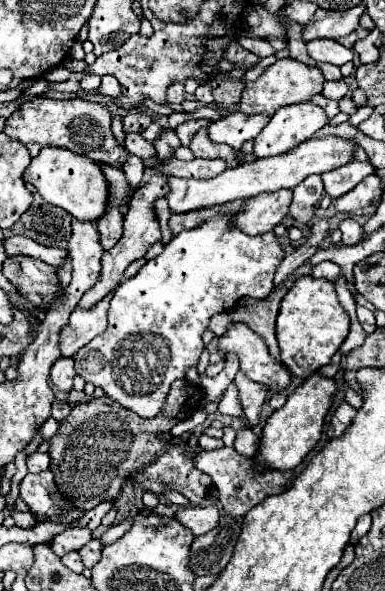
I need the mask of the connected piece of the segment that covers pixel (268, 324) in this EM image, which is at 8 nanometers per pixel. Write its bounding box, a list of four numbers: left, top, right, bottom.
[230,277,296,359]

